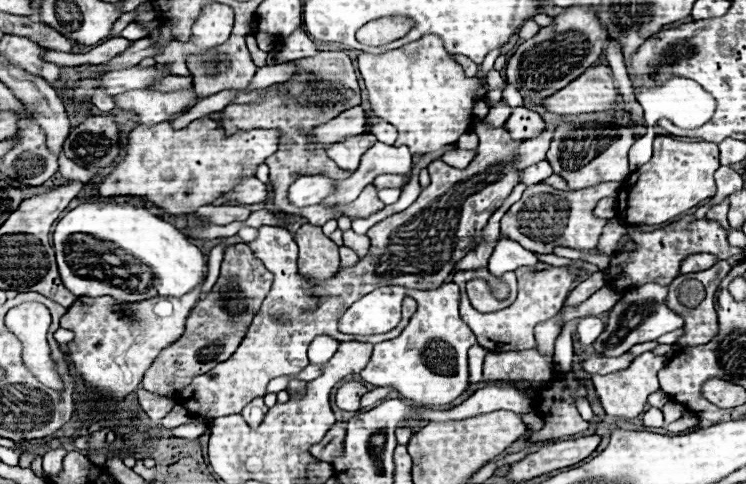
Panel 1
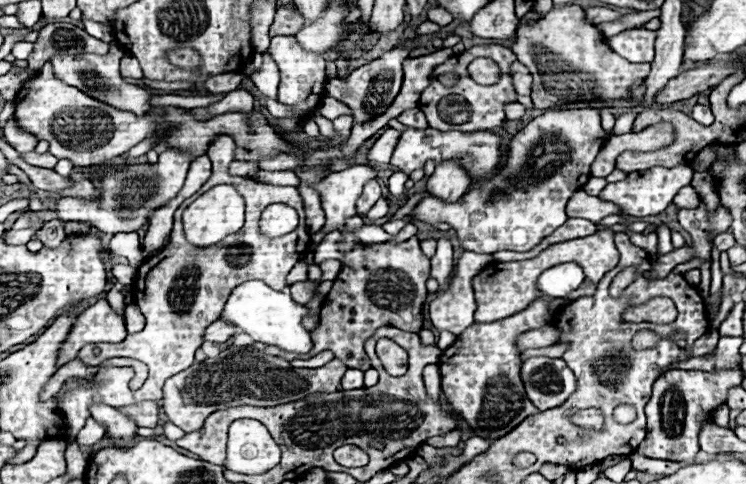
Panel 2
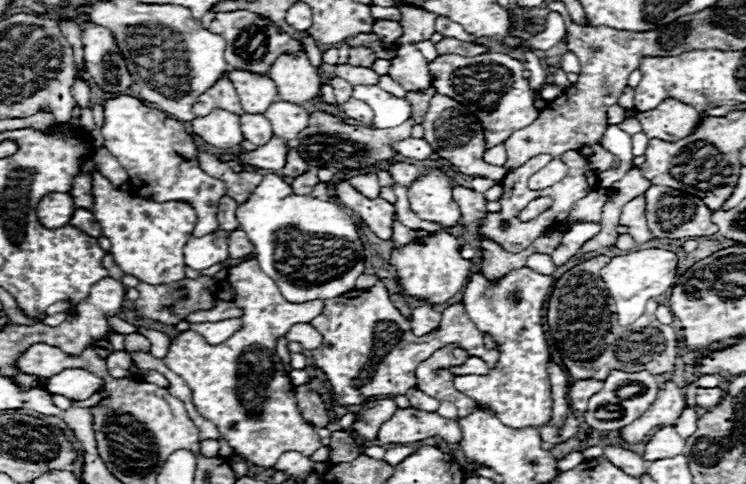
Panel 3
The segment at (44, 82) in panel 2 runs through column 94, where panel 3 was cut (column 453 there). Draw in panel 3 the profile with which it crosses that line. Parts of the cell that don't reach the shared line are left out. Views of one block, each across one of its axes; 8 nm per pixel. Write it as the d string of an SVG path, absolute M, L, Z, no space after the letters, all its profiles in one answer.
M436 94L430 100L430 110L424 118L424 122L420 124L424 128L424 140L432 146L432 150L438 152L440 158L448 160L452 166L458 168L458 172L468 174L468 176L484 176L484 178L496 178L502 180L506 176L506 168L500 166L490 166L482 160L486 148L484 148L484 132L482 126L478 124L476 118L472 118L464 106L448 96Z

